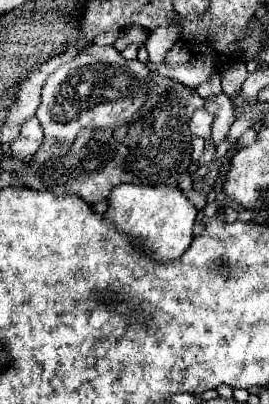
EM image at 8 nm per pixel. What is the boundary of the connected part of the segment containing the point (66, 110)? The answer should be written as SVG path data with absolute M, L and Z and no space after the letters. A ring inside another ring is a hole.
M87 46L71 62L57 68L43 86L41 104L35 112L45 134L43 140L69 146L85 128L119 130L123 124L131 122L133 114L145 104L149 74L145 64L125 60L113 46Z

